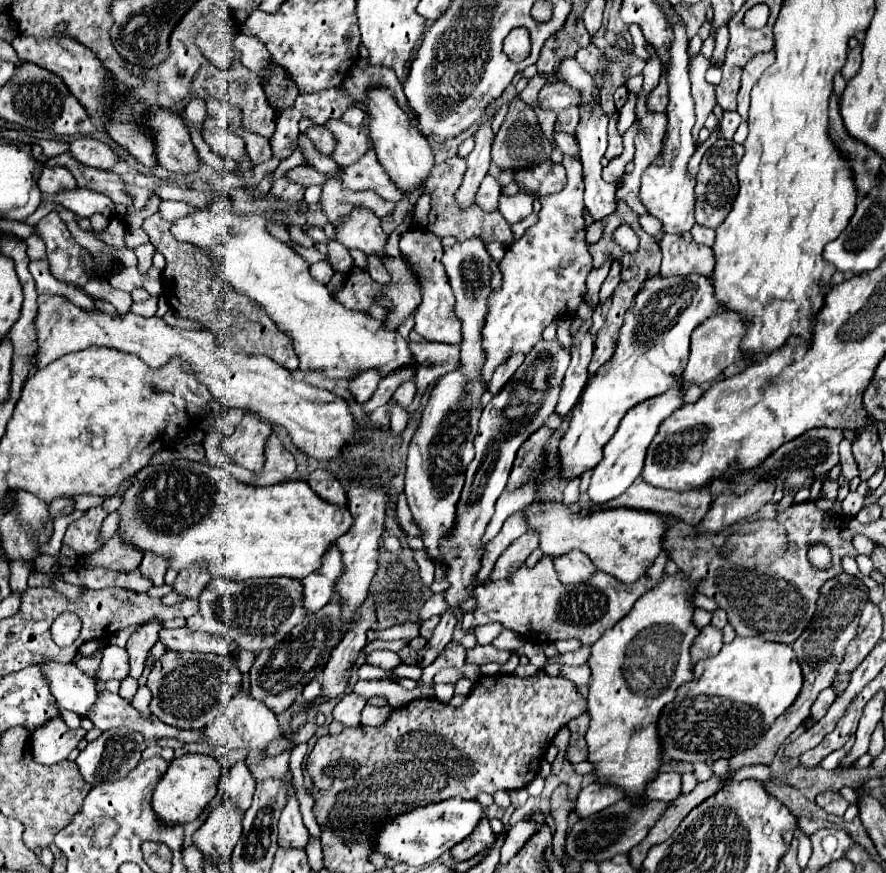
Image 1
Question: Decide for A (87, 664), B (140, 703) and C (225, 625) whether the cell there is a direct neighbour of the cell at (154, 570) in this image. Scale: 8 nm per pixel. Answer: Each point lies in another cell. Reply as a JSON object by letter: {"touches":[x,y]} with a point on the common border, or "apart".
{"A":"apart","B":"apart","C":"apart"}

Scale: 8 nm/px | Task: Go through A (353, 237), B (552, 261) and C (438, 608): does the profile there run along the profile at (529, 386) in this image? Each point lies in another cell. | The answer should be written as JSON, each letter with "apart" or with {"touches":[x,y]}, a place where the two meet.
{"A":"apart","B":{"touches":[533,347]},"C":{"touches":[447,602]}}

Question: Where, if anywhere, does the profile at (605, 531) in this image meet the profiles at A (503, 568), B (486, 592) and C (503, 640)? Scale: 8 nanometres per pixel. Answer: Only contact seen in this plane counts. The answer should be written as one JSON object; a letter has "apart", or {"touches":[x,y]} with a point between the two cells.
{"A":{"touches":[536,534]},"B":{"touches":[635,580]},"C":"apart"}

